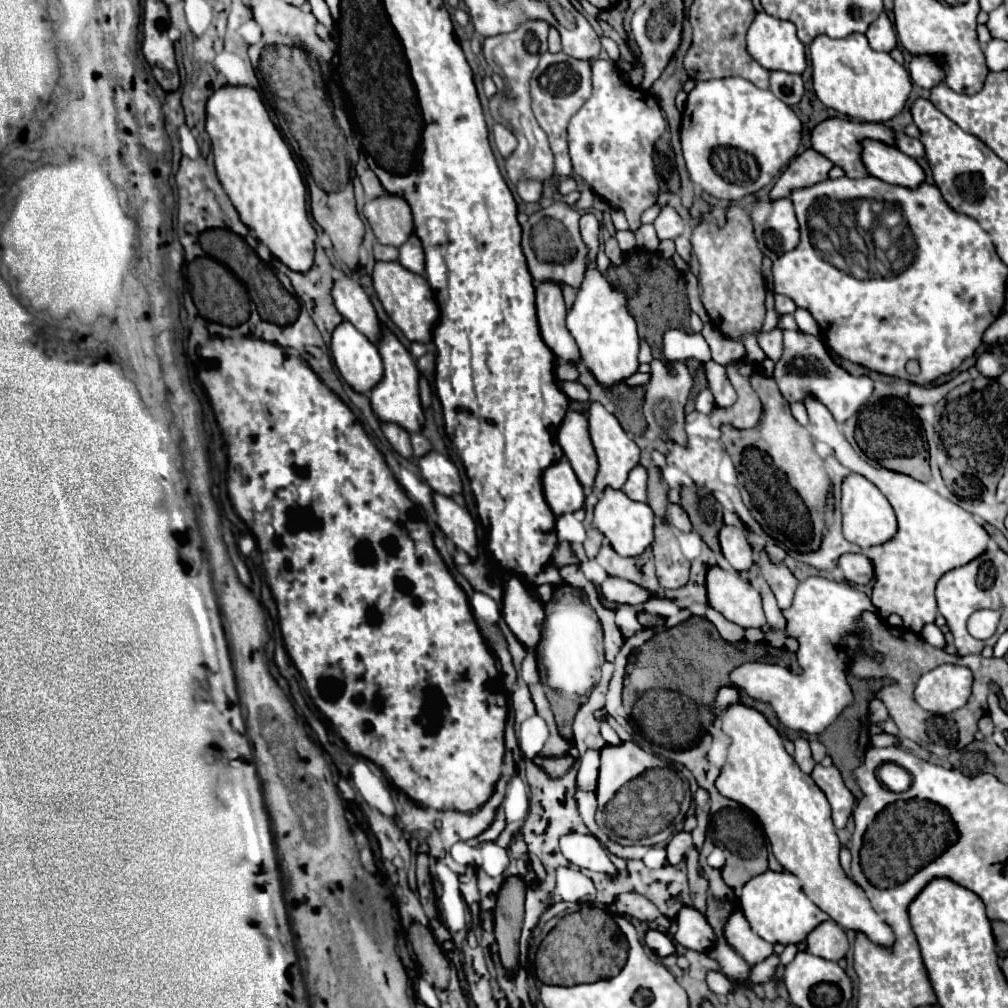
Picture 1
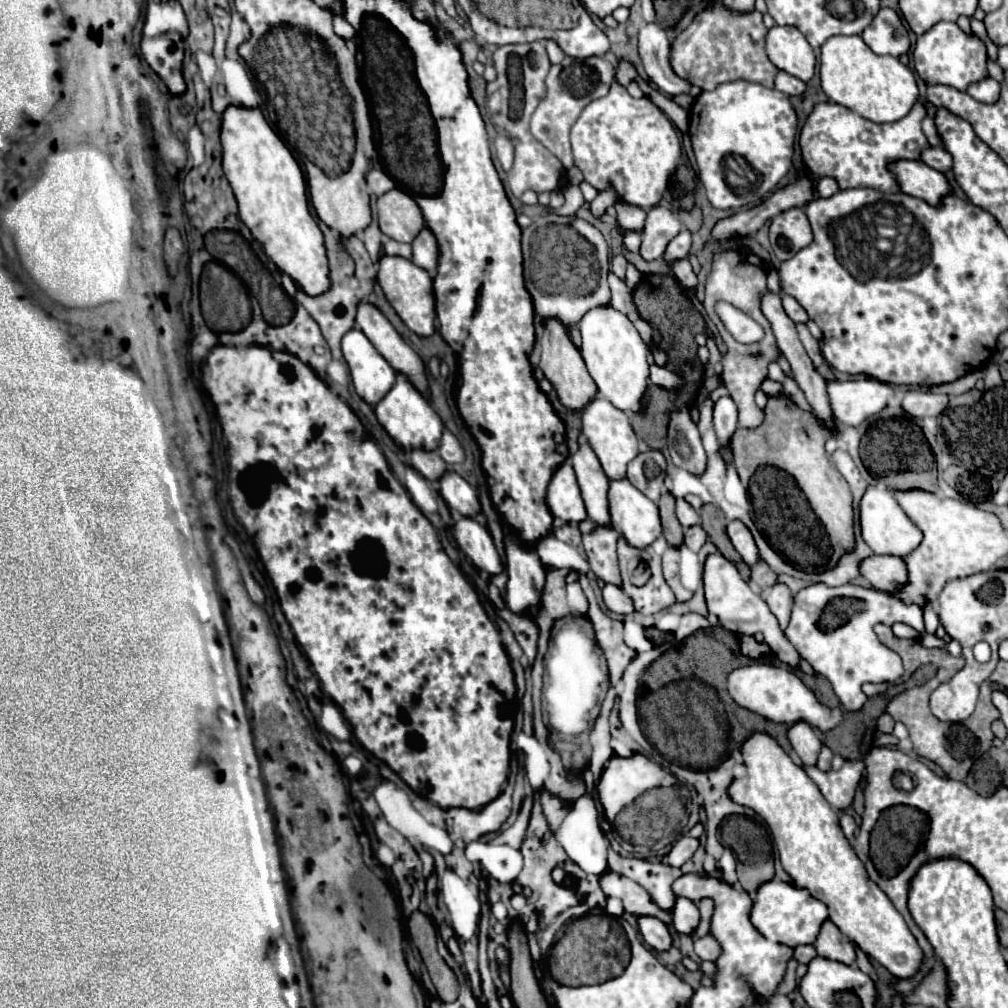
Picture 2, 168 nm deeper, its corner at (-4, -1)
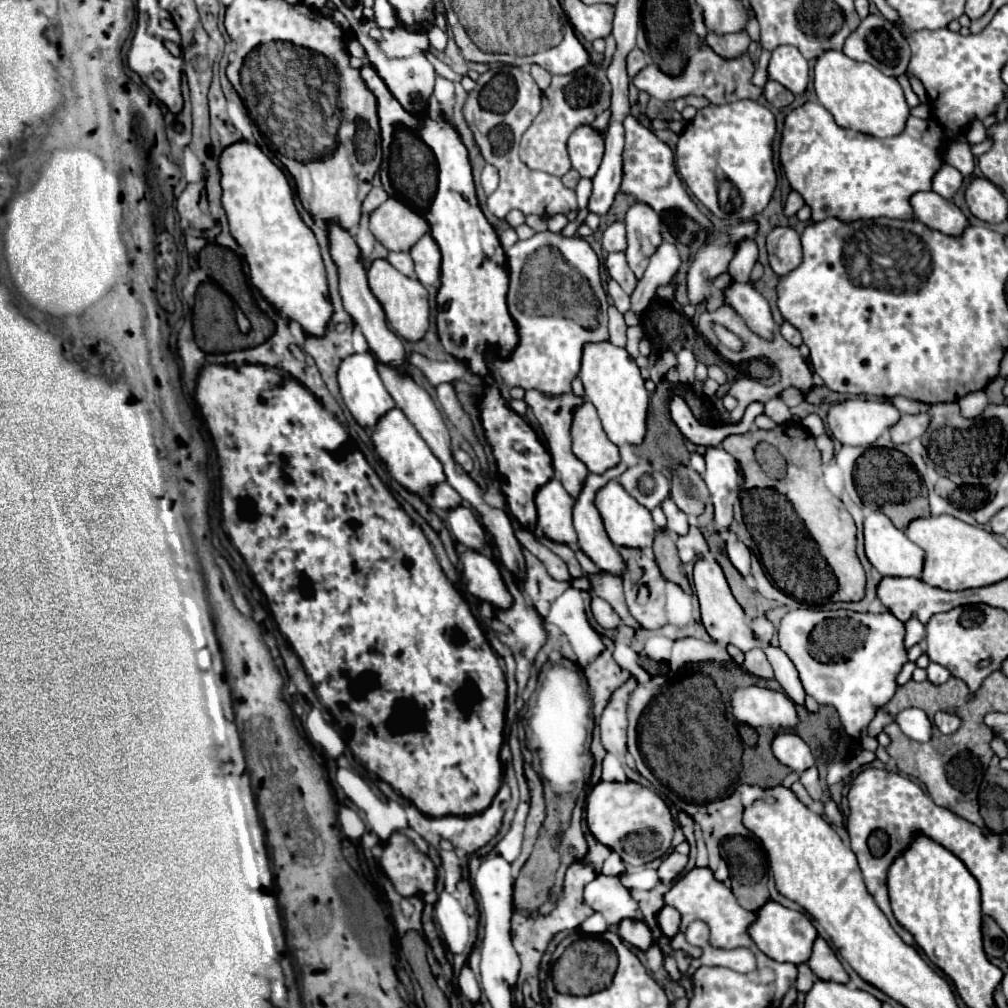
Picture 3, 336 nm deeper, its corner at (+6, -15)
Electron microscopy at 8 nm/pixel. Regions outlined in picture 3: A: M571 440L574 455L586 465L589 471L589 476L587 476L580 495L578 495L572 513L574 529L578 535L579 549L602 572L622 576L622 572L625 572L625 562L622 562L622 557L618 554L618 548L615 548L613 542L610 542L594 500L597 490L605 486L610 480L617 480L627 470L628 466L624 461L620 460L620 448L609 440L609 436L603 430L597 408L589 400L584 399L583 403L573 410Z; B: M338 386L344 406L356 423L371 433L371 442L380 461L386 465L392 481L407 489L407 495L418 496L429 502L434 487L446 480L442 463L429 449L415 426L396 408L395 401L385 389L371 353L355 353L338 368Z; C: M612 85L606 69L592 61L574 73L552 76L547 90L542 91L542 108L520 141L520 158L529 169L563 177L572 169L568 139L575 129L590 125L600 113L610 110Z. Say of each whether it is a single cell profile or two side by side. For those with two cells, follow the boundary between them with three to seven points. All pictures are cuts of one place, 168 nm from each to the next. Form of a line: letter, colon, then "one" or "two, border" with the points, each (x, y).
A: two, border (620, 461), (600, 474), (589, 474)
B: two, border (395, 408), (391, 408), (376, 423), (371, 432)
C: one

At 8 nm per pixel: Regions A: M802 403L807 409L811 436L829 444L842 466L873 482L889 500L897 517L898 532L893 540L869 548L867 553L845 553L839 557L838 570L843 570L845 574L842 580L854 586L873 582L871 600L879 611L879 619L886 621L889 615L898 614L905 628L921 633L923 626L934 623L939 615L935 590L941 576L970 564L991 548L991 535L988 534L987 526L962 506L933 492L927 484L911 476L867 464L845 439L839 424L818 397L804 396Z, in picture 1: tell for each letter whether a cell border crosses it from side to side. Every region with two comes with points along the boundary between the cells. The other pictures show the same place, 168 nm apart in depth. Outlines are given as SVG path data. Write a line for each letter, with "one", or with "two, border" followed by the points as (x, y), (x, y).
A: two, border (866, 553), (872, 561), (874, 568), (873, 581)

